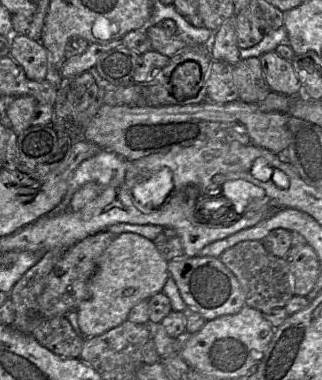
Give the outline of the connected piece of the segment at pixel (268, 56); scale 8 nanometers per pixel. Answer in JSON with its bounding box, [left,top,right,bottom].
[259,50,302,96]

